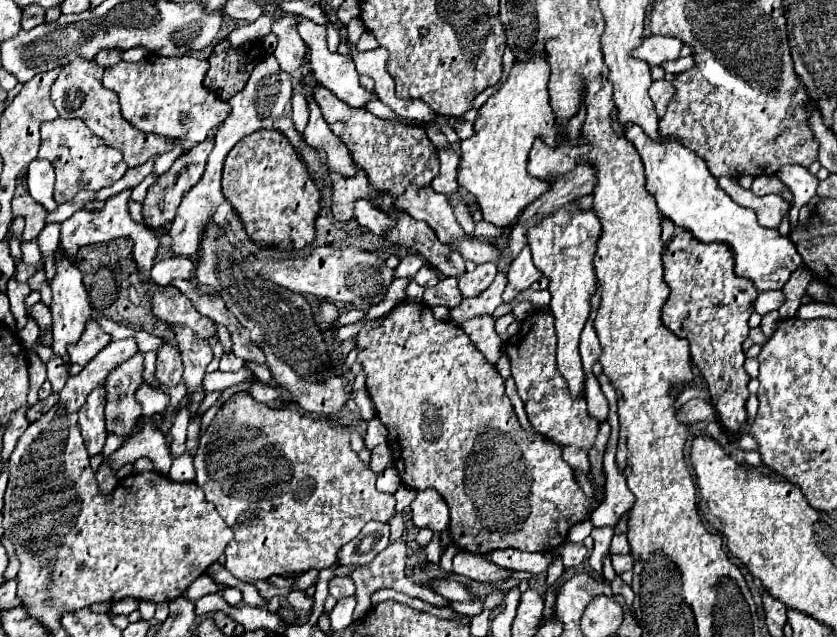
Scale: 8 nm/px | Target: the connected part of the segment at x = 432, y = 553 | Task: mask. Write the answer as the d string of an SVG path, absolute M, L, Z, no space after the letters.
M436 531L432 541L424 549L426 554L426 561L429 563L439 563L442 555L442 547L440 547L440 533Z

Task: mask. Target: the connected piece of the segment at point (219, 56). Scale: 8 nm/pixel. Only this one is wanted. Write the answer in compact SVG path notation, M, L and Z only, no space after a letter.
M220 41L210 55L210 69L206 73L204 85L214 87L222 99L230 99L242 89L242 81L248 81L254 65L262 59L262 43L250 41L246 47L232 49L228 41Z

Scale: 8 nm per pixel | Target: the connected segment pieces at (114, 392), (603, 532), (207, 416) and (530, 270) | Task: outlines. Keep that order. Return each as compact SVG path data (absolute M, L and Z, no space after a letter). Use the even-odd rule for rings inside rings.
M138 351L128 361L116 365L106 377L106 429L116 435L130 435L142 409L134 397L136 389L144 383L144 353Z
M594 527L592 533L590 533L590 537L594 539L594 549L592 549L592 555L590 555L590 565L598 573L602 573L602 557L610 549L612 535L614 535L612 527Z
M217 401L212 407L210 407L206 413L203 414L201 418L201 429L200 429L200 436L204 431L207 429L208 425L210 425L210 421L214 419L218 409L224 404L224 401Z
M524 247L520 251L520 255L516 255L510 263L510 269L508 269L508 285L504 289L504 295L502 299L508 303L512 301L520 291L528 289L534 281L538 281L542 277L540 269L534 267L532 261L528 261L528 247Z

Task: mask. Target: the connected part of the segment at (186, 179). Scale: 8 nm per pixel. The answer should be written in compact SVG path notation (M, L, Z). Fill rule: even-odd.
M216 129L208 133L206 141L198 143L196 147L192 147L186 155L180 155L174 161L174 165L164 175L160 175L158 181L148 189L148 195L144 199L144 211L142 211L144 213L144 221L146 221L148 227L154 227L156 229L156 227L162 227L162 225L170 225L170 221L176 215L176 209L180 205L180 197L184 193L188 193L188 189L192 189L192 185L196 185L200 181L202 173L204 173L206 159L210 155L212 147L214 147L214 135L216 135Z

